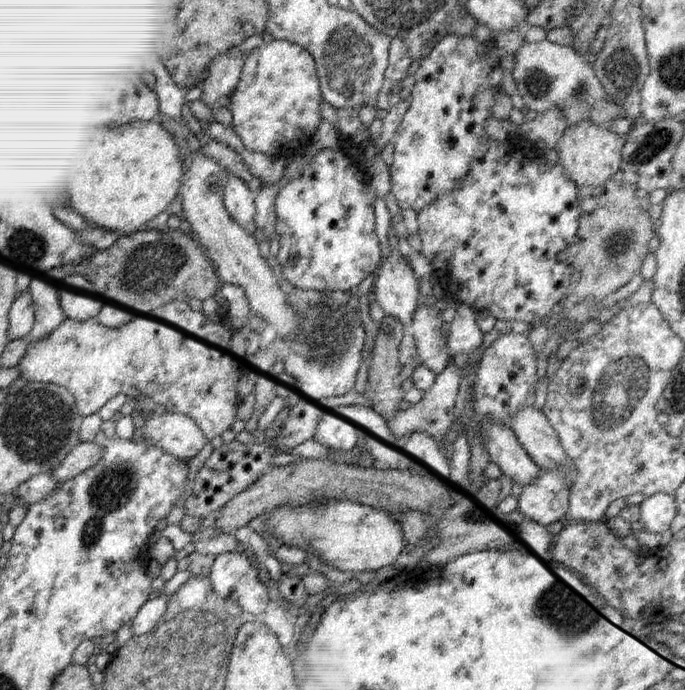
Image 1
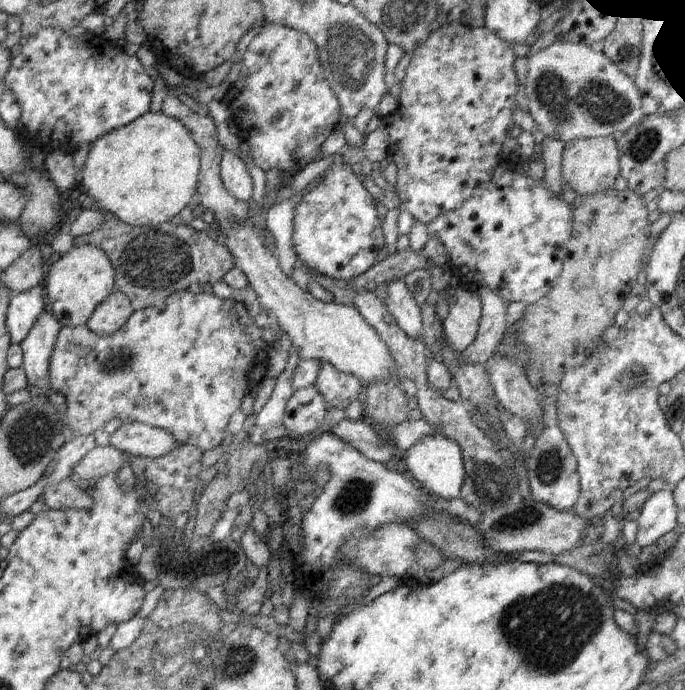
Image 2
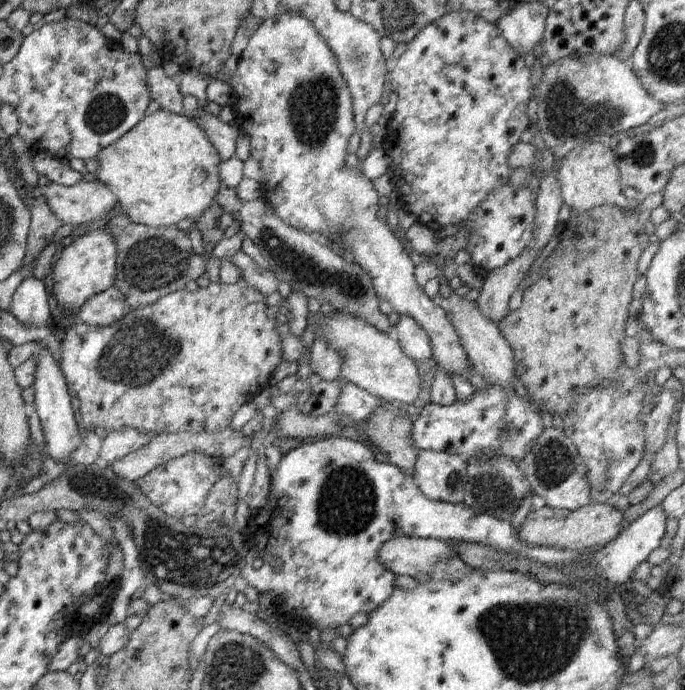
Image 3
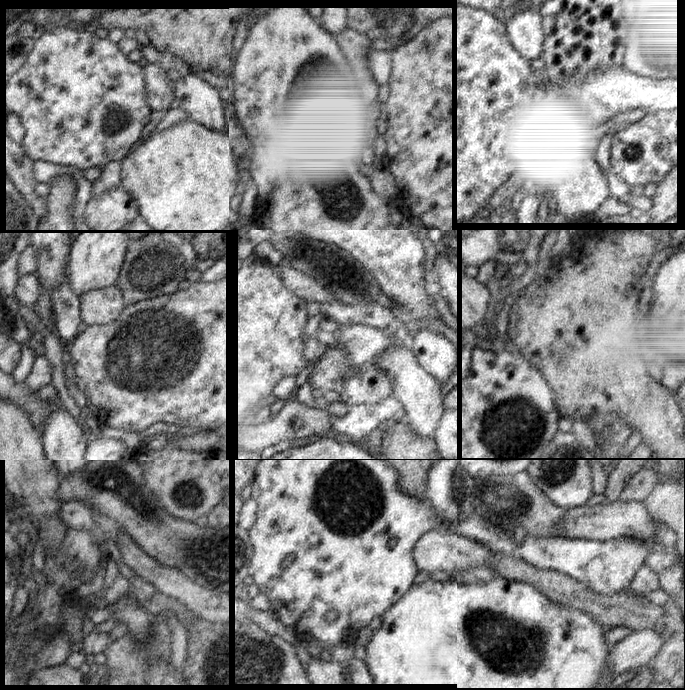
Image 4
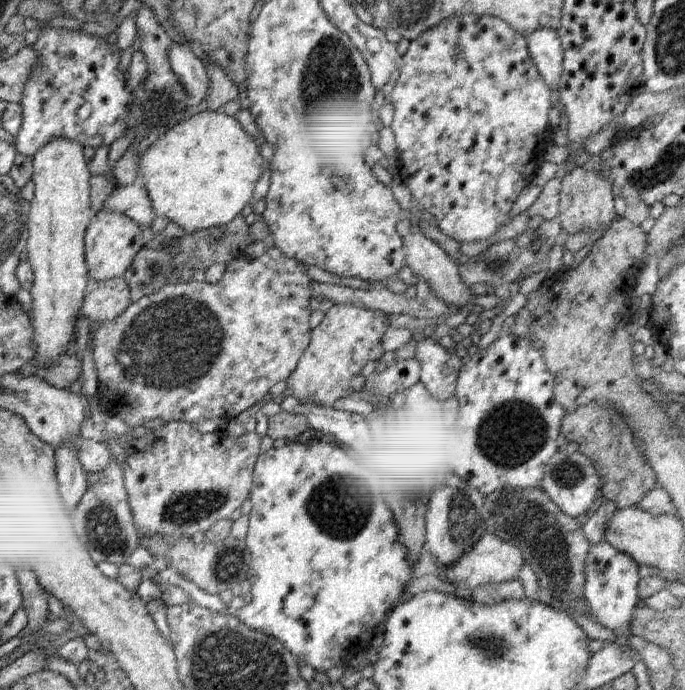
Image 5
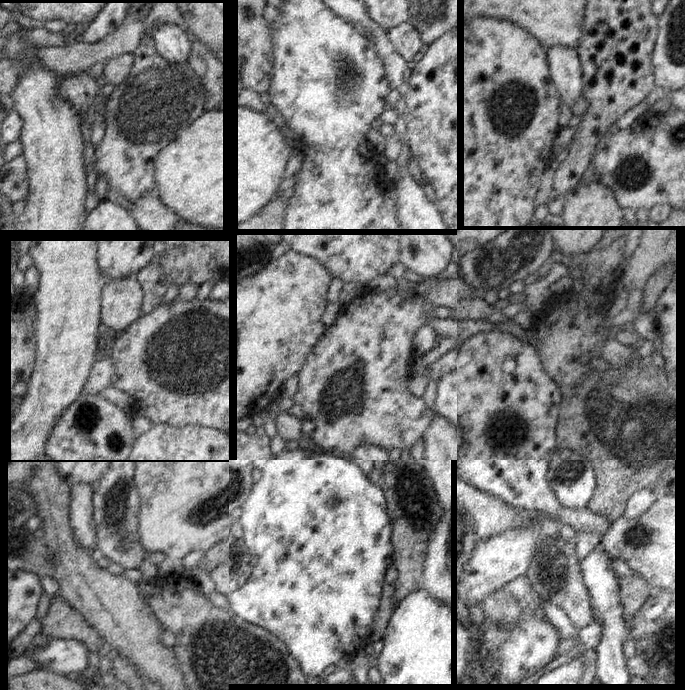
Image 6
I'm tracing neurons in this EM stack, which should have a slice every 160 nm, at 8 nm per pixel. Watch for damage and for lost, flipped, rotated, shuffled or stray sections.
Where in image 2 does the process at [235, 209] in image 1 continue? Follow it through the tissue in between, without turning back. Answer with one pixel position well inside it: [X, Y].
[238, 182]

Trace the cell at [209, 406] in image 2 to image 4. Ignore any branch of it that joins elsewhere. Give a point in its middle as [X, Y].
[195, 359]

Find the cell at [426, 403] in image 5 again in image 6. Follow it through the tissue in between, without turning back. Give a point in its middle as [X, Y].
[445, 454]

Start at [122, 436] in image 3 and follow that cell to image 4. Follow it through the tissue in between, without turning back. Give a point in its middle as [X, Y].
[102, 454]

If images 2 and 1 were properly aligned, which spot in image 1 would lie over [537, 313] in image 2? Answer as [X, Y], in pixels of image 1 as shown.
[532, 322]

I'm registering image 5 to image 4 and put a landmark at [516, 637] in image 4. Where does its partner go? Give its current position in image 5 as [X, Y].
[518, 640]

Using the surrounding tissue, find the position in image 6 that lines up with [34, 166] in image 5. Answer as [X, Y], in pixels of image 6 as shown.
[28, 169]

